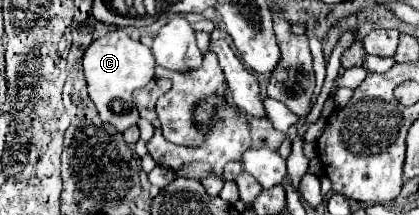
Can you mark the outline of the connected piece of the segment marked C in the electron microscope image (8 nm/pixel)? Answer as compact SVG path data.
M115 30L97 38L83 56L83 70L89 86L89 98L95 102L97 112L103 122L113 124L119 132L125 132L129 126L139 122L137 108L133 106L133 90L145 86L155 76L155 58L151 48L143 46L141 42L133 40L123 30Z

